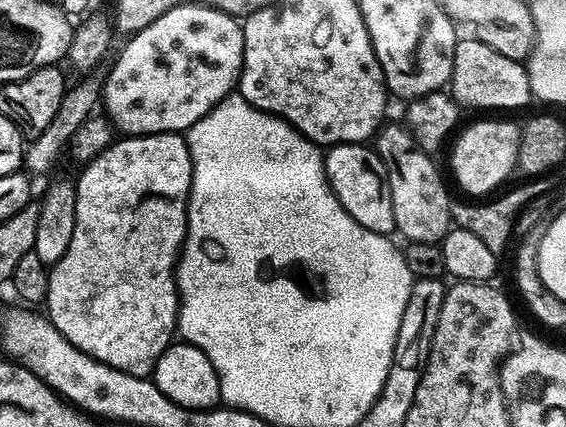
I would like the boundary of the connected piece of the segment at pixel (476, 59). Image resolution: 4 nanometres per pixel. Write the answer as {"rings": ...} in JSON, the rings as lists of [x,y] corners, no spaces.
{"rings":[[[461,38],[456,45],[450,94],[457,104],[468,107],[497,107],[497,112],[508,113],[515,107],[524,107],[533,102],[532,86],[528,80],[528,68],[521,60],[502,57],[498,49],[486,45],[483,39]]]}

